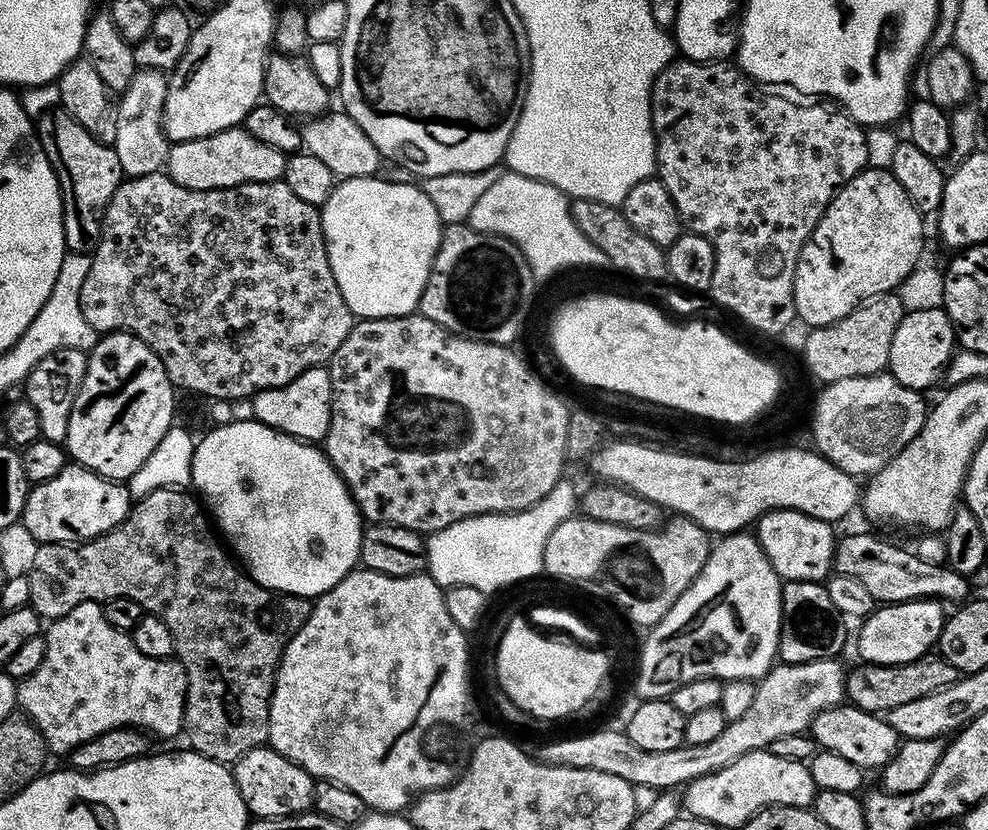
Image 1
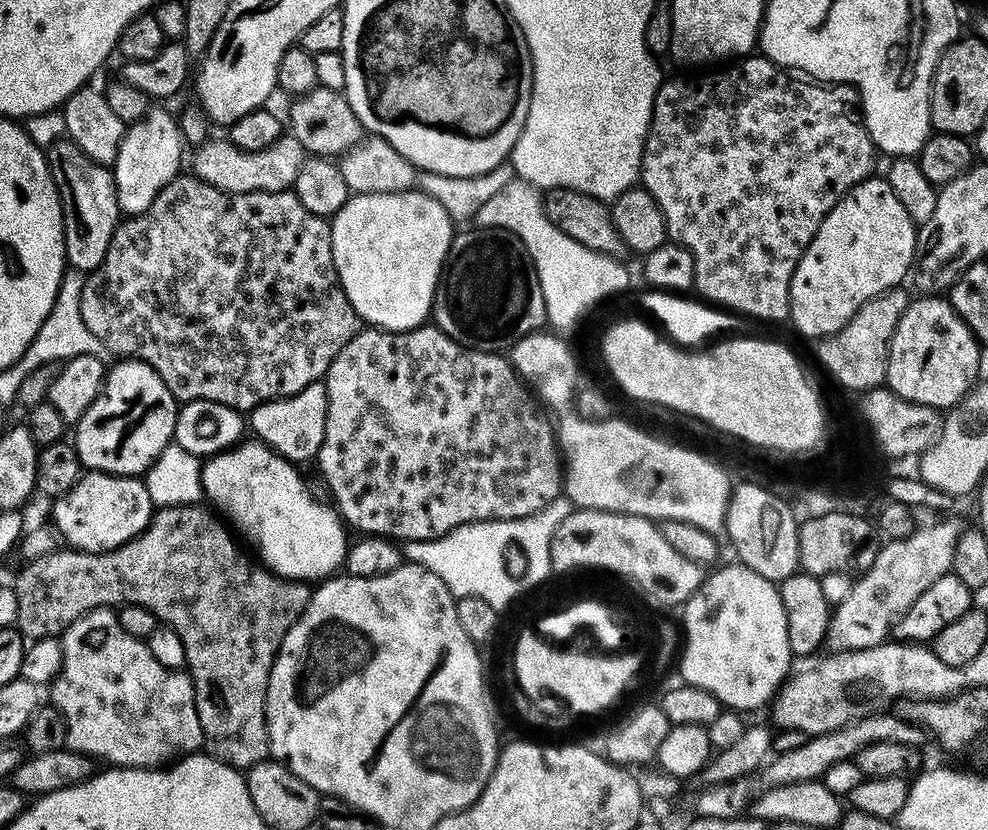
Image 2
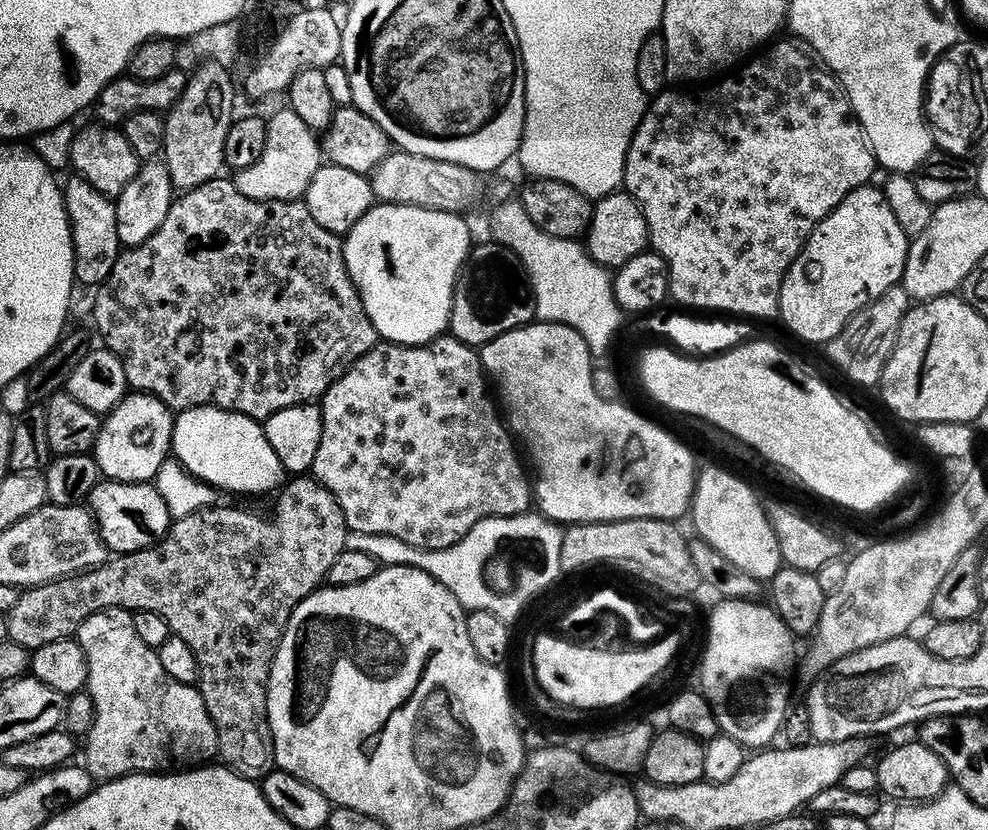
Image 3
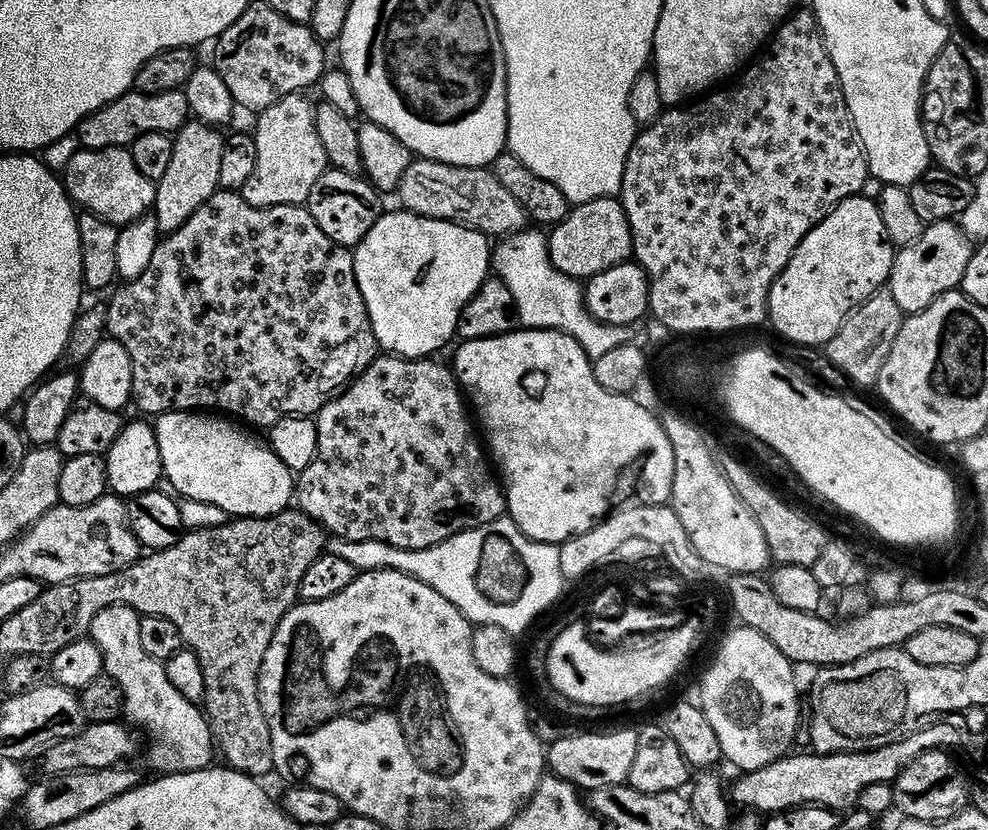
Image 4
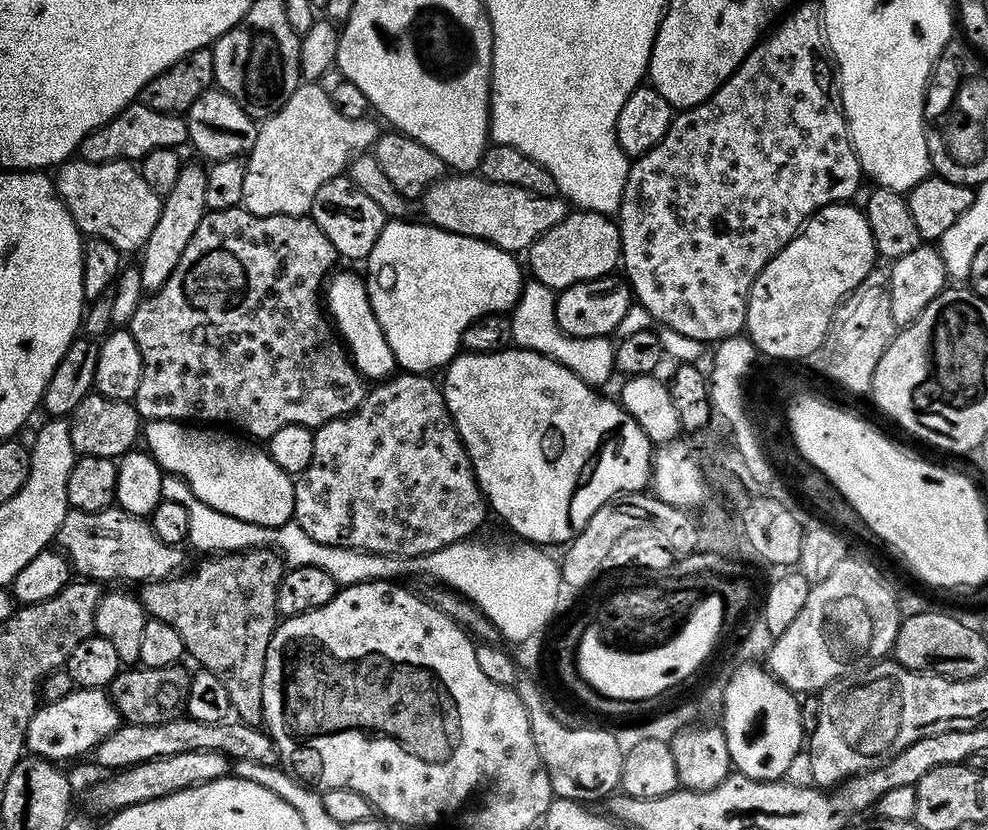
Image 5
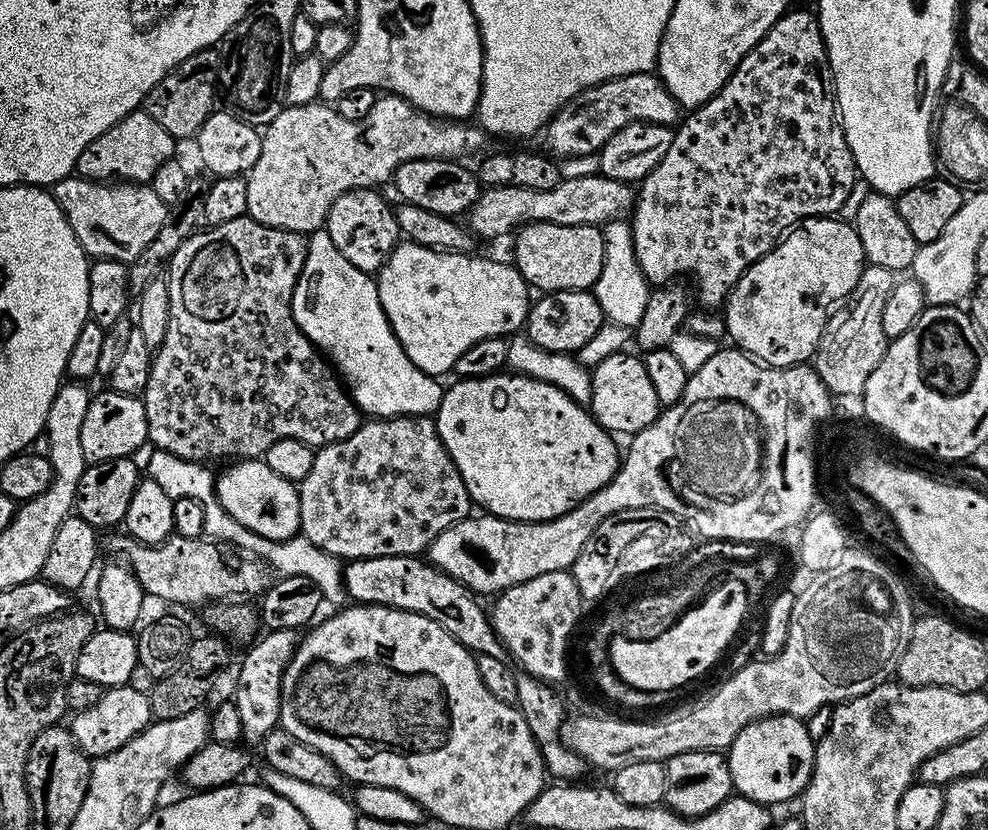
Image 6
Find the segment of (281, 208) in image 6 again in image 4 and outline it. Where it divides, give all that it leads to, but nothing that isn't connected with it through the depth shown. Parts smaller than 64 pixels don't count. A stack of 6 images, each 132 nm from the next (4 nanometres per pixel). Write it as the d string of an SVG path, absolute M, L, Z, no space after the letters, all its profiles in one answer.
M292 92L288 96L283 96L278 102L274 102L270 107L263 108L255 117L254 139L258 150L258 162L254 162L254 174L246 178L242 189L246 202L263 208L279 204L303 205L310 194L310 186L314 186L314 182L318 182L318 178L329 167L326 150L322 150L322 141L318 139L316 108L304 96L307 95Z

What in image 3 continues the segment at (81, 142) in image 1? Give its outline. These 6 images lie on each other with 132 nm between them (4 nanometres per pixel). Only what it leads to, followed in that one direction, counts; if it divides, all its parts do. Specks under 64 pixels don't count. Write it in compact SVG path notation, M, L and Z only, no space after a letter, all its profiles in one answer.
M72 174L69 177L68 181L63 181L62 191L72 235L75 283L98 286L107 278L110 270L114 270L114 262L122 251L116 229L116 206L113 197L94 190L94 186L90 186L90 182L81 176Z

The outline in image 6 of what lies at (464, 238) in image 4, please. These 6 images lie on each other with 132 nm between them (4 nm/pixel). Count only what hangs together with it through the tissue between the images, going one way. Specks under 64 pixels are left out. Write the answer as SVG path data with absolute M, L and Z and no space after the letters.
M401 242L397 244L396 249L393 250L388 261L380 268L378 275L375 277L378 298L382 302L382 310L402 346L402 350L406 350L406 354L410 358L410 362L414 362L414 366L418 366L430 376L440 378L443 377L443 372L451 373L454 362L458 362L458 358L462 358L462 354L466 354L466 350L470 350L470 346L474 346L474 342L478 342L482 338L494 338L495 336L508 338L519 333L525 327L530 307L530 299L528 300L530 286L522 278L522 274L511 263L503 264L500 260L483 260L482 257L476 255L467 252L439 252L433 248L418 246L411 242Z

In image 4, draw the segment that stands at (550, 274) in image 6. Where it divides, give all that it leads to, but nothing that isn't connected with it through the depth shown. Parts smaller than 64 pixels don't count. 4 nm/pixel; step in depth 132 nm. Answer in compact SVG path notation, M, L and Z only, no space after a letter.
M605 194L602 198L594 198L569 207L563 220L551 225L546 239L553 266L558 271L581 282L587 281L588 277L594 274L602 274L602 270L610 270L610 266L625 263L632 256L630 222L626 218L626 210L620 204L619 199L612 194Z

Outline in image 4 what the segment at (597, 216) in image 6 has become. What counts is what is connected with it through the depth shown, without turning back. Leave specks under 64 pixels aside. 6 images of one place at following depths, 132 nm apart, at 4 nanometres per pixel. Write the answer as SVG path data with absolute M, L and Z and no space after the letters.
M413 159L412 164L402 174L398 197L405 209L417 212L419 216L429 216L435 220L453 220L455 224L465 224L489 238L503 238L514 232L525 231L530 217L523 206L502 187L502 182L487 167L467 168L443 164L437 160Z

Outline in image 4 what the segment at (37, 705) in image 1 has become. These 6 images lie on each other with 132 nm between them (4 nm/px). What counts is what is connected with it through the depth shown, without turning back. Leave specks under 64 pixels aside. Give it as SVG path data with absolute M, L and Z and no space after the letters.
M121 604L106 606L92 616L90 638L98 650L102 650L106 675L123 688L123 715L129 716L127 719L137 729L144 728L143 735L152 739L148 748L148 764L153 773L193 772L209 767L213 763L212 752L214 756L212 725L201 705L190 702L190 698L182 698L181 692L170 683L170 678L166 678L163 663L146 654L138 634L140 617L133 608Z

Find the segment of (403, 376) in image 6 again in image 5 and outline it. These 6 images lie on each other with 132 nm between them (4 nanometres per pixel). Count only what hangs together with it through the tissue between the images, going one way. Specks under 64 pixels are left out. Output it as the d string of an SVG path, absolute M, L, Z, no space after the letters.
M337 271L326 284L326 312L339 337L344 341L360 375L372 382L379 382L395 373L398 365L382 326L370 306L368 290L363 279L352 272Z

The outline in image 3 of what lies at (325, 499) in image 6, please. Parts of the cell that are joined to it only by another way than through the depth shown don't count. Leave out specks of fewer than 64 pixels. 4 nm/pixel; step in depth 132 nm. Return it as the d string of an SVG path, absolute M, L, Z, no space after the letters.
M441 334L428 344L378 342L370 350L366 350L366 354L355 357L333 379L332 385L324 391L318 401L322 414L322 442L318 442L318 454L314 454L310 472L323 488L330 490L330 494L334 494L338 506L342 506L342 514L346 518L349 532L386 534L390 538L398 538L415 548L429 548L433 552L456 544L475 524L486 518L523 516L533 507L533 481L529 473L528 476L524 473L524 464L520 461L519 454L516 453L517 441L506 427L494 396L494 401L492 401L487 383L489 384L489 381L486 379L484 368L480 365L477 349L473 345L463 344L457 336L451 334Z

